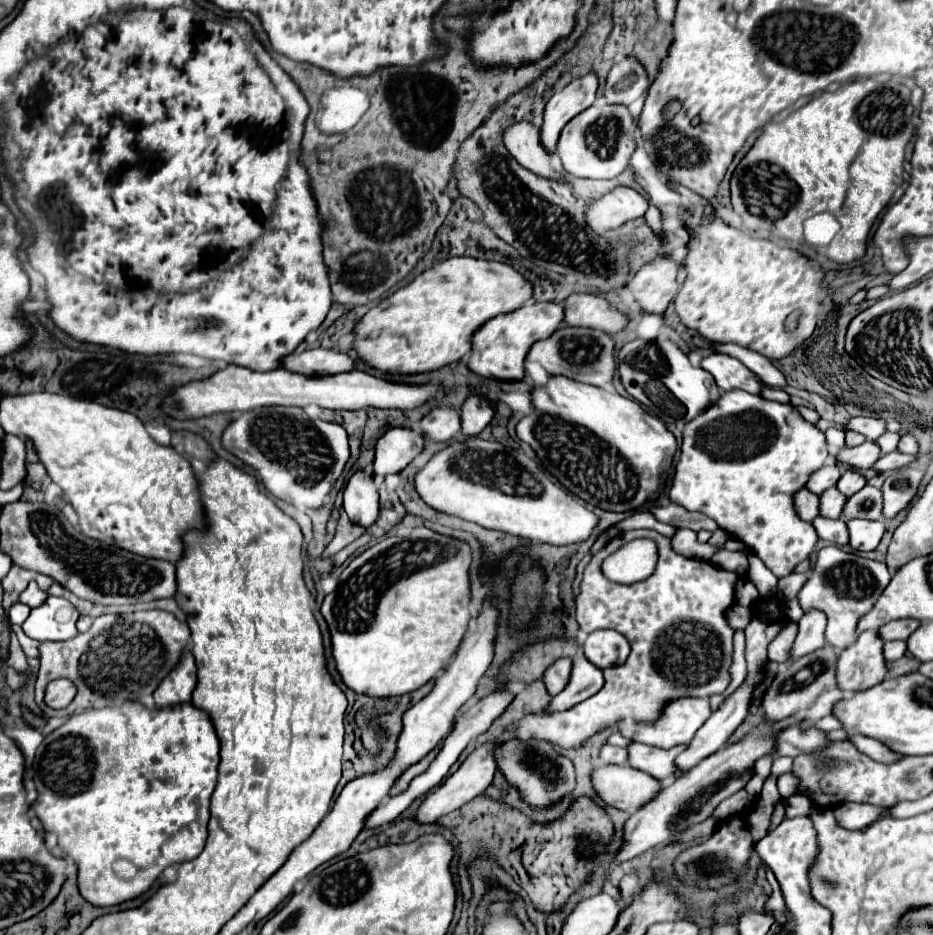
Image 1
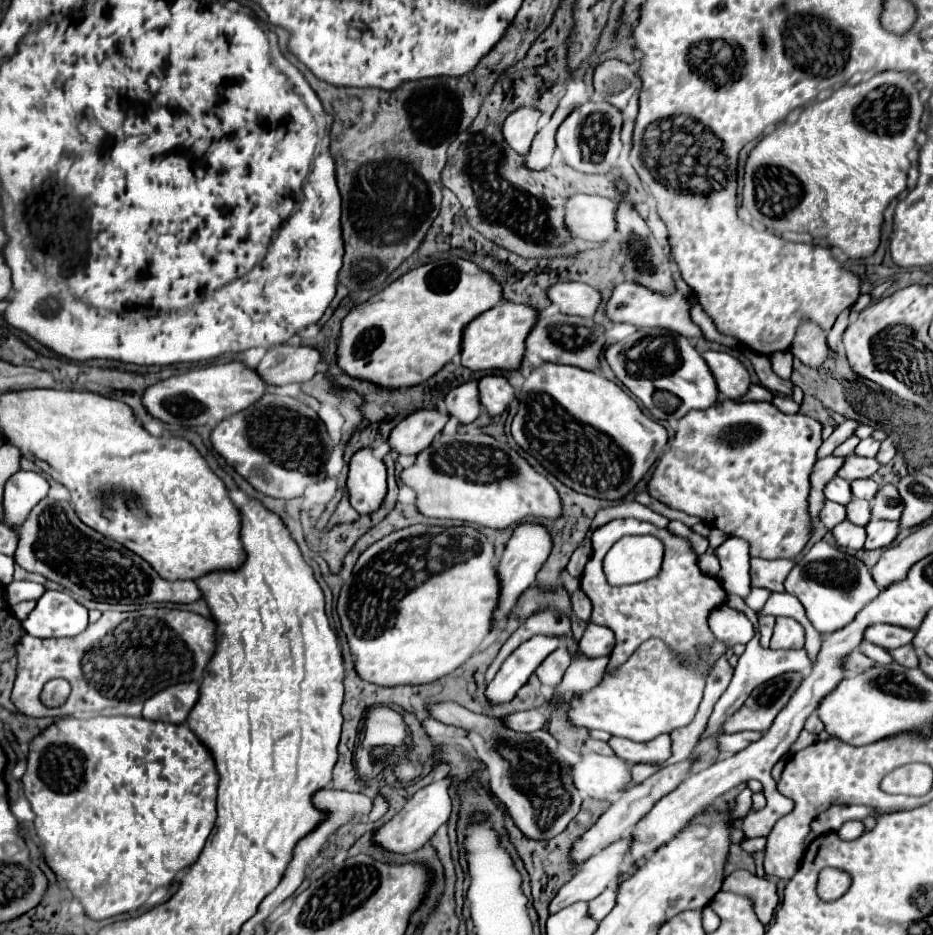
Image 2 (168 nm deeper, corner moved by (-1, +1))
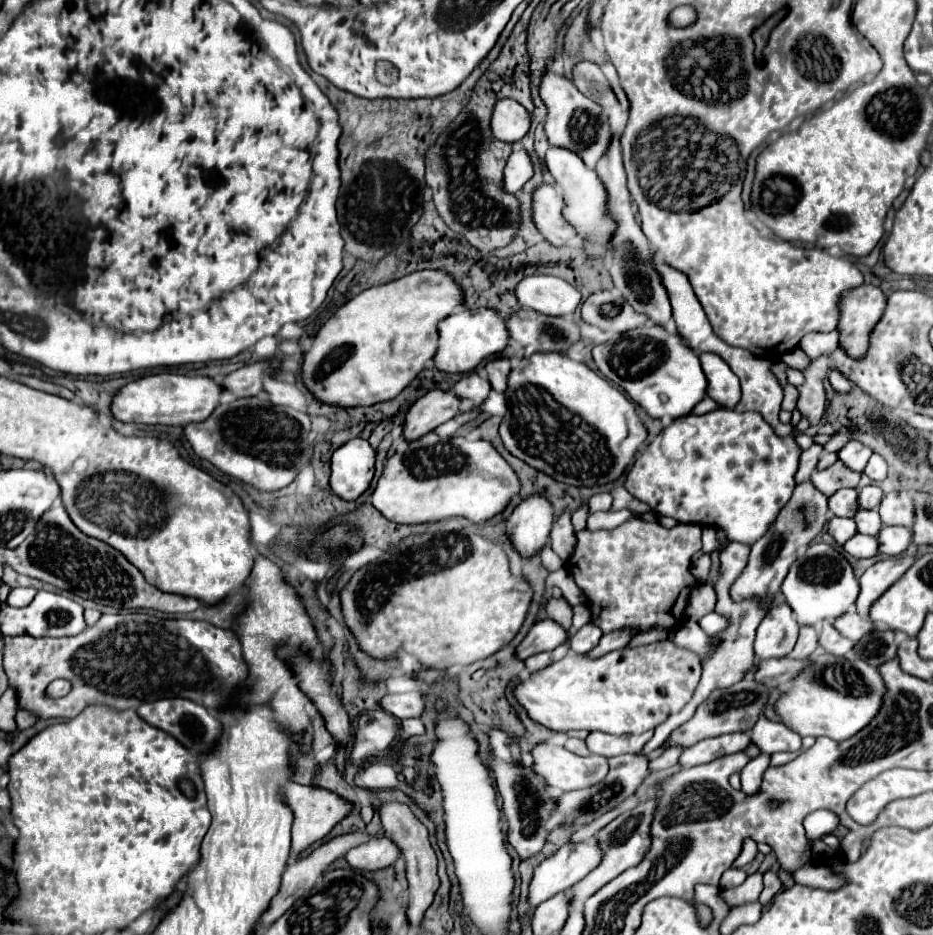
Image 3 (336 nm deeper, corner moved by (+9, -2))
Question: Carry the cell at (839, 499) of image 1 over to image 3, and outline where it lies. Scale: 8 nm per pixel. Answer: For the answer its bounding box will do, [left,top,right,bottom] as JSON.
[855,509,883,537]

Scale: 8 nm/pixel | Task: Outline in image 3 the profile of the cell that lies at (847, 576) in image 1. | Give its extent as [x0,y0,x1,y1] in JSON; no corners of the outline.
[781,543,859,625]

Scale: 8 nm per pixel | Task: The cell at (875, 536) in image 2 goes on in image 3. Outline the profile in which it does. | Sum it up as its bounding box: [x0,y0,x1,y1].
[879,527,913,557]

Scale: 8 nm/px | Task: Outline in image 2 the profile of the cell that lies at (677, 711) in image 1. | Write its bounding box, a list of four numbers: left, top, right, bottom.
[569,638,705,742]

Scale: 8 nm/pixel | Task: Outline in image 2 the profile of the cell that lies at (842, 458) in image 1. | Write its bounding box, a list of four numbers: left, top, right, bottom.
[809,456,843,528]

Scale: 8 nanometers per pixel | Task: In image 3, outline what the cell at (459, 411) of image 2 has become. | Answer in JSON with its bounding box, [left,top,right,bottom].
[453,373,491,405]

